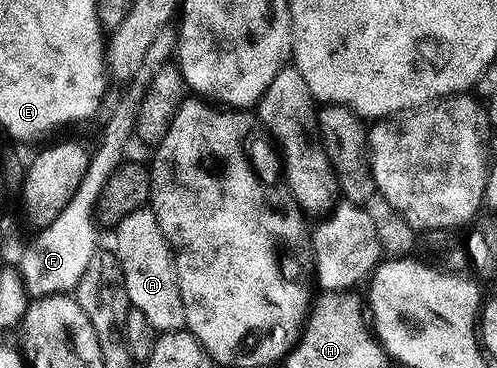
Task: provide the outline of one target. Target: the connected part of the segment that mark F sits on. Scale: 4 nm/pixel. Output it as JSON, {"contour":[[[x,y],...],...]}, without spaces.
{"contour":[[[147,55],[142,61],[141,68],[134,73],[114,106],[99,138],[97,148],[92,149],[89,166],[85,177],[77,186],[73,199],[65,206],[64,211],[51,225],[42,227],[35,240],[22,249],[17,265],[22,275],[19,276],[23,289],[32,299],[46,298],[49,295],[69,294],[77,287],[81,276],[89,265],[89,261],[98,251],[97,211],[101,192],[109,177],[125,163],[148,163],[152,149],[144,145],[135,134],[137,112],[140,111],[141,101],[145,98],[149,84],[155,74],[147,74]]]}

